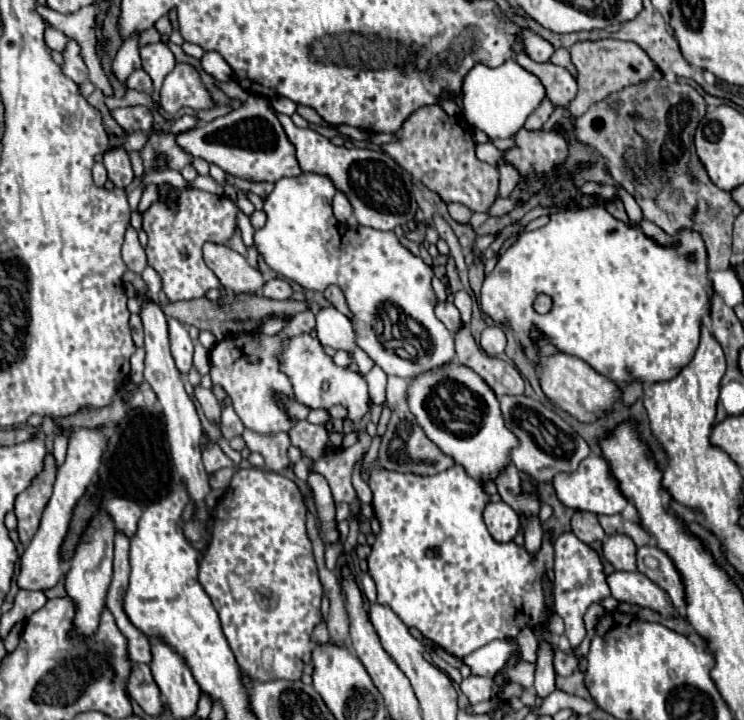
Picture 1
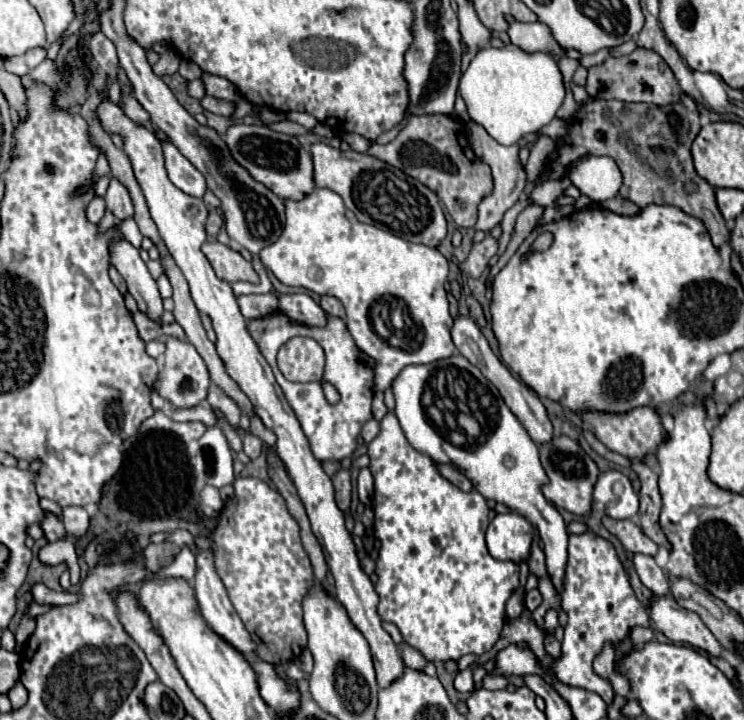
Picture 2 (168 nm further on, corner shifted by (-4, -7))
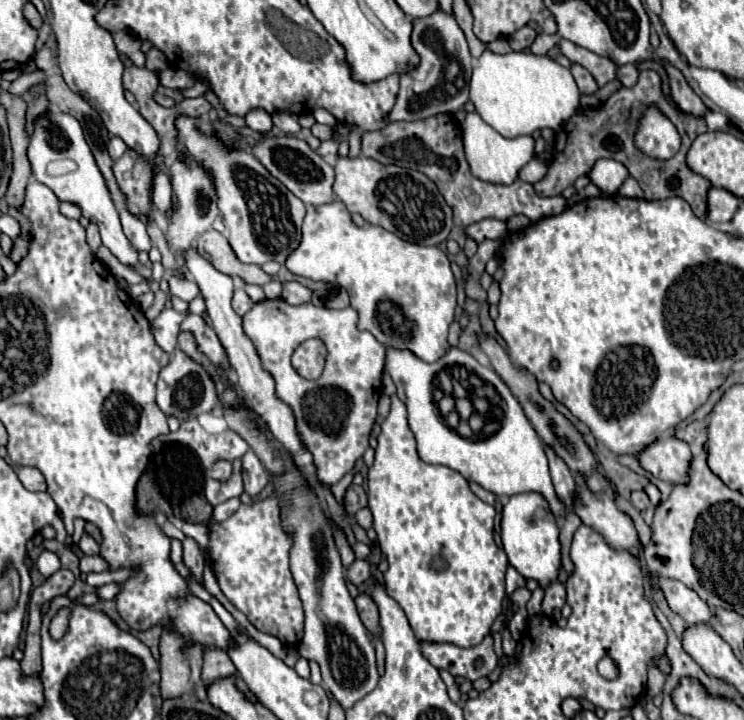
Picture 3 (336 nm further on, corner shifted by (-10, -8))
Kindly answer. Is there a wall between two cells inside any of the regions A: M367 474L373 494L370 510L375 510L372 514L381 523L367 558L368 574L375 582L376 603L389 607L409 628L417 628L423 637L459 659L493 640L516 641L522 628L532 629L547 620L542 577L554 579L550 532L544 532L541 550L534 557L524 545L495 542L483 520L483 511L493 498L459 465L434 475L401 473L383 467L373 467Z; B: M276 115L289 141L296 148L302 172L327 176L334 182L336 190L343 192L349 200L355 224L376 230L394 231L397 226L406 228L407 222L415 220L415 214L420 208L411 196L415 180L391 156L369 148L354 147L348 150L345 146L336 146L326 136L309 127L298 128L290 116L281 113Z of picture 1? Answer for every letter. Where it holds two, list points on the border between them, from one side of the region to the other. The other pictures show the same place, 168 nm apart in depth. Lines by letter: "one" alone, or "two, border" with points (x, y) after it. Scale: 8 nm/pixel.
A: one
B: one

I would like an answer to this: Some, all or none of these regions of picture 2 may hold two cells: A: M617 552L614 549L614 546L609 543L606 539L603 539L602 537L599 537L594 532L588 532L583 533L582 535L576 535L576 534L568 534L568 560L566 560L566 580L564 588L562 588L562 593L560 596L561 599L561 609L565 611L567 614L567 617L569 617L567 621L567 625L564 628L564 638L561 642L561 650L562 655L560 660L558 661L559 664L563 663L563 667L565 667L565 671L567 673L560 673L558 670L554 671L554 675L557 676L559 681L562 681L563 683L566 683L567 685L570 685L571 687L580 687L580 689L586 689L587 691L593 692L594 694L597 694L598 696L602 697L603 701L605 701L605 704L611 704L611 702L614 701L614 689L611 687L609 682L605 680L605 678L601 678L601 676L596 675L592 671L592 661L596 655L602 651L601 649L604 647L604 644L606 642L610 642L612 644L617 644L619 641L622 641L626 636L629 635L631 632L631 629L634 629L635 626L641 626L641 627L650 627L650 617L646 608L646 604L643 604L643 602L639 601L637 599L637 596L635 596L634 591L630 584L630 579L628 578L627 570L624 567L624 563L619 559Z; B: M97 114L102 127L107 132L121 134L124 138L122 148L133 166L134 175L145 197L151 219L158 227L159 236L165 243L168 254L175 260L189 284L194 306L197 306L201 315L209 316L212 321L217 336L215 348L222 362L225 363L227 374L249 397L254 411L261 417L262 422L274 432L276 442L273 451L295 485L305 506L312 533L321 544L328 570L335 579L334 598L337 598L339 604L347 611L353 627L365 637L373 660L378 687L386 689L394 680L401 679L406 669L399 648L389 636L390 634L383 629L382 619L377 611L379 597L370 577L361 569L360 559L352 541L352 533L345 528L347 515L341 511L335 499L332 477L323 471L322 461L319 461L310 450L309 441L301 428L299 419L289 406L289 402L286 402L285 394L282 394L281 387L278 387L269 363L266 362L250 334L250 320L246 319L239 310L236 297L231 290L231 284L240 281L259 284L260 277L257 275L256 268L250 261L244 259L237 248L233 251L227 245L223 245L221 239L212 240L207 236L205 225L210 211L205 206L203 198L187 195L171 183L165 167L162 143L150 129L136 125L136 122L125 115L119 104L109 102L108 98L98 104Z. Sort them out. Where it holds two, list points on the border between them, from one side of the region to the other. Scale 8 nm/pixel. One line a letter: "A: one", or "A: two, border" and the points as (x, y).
A: one
B: two, border (209, 238), (202, 245), (202, 252), (214, 273), (230, 284)

